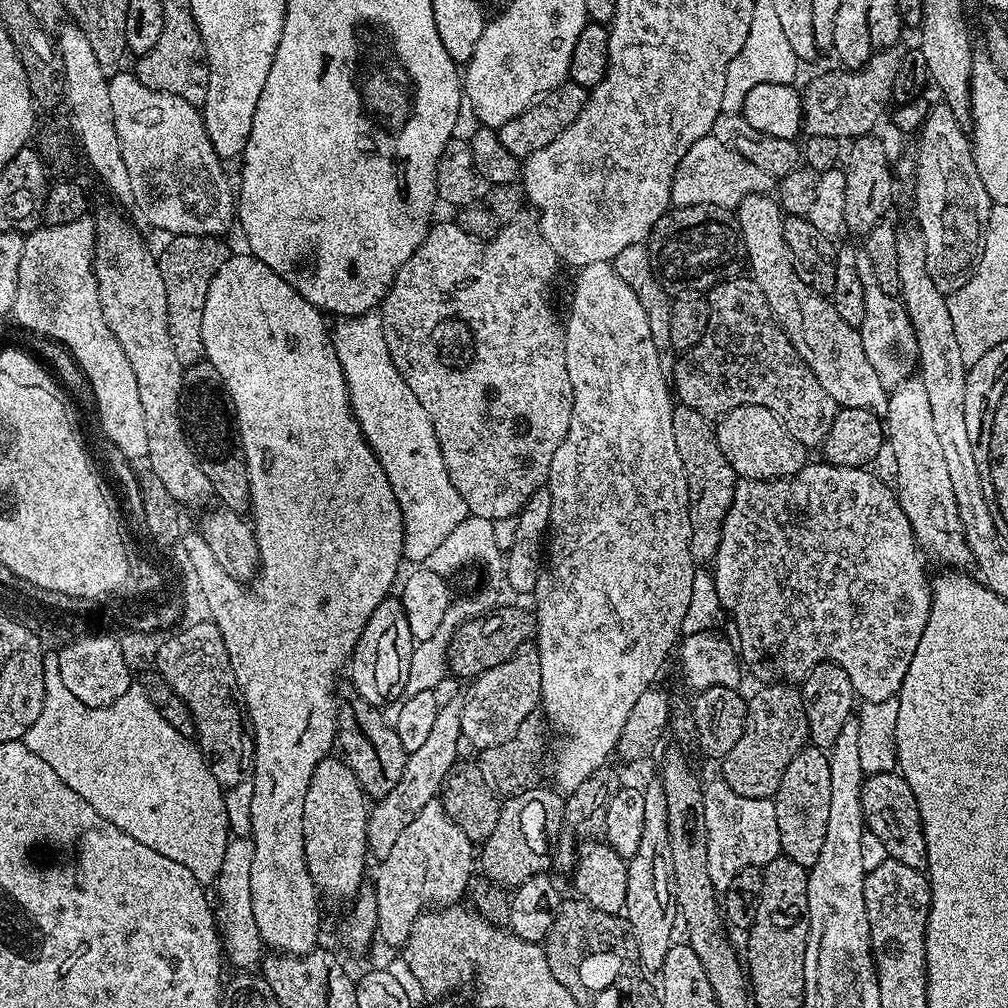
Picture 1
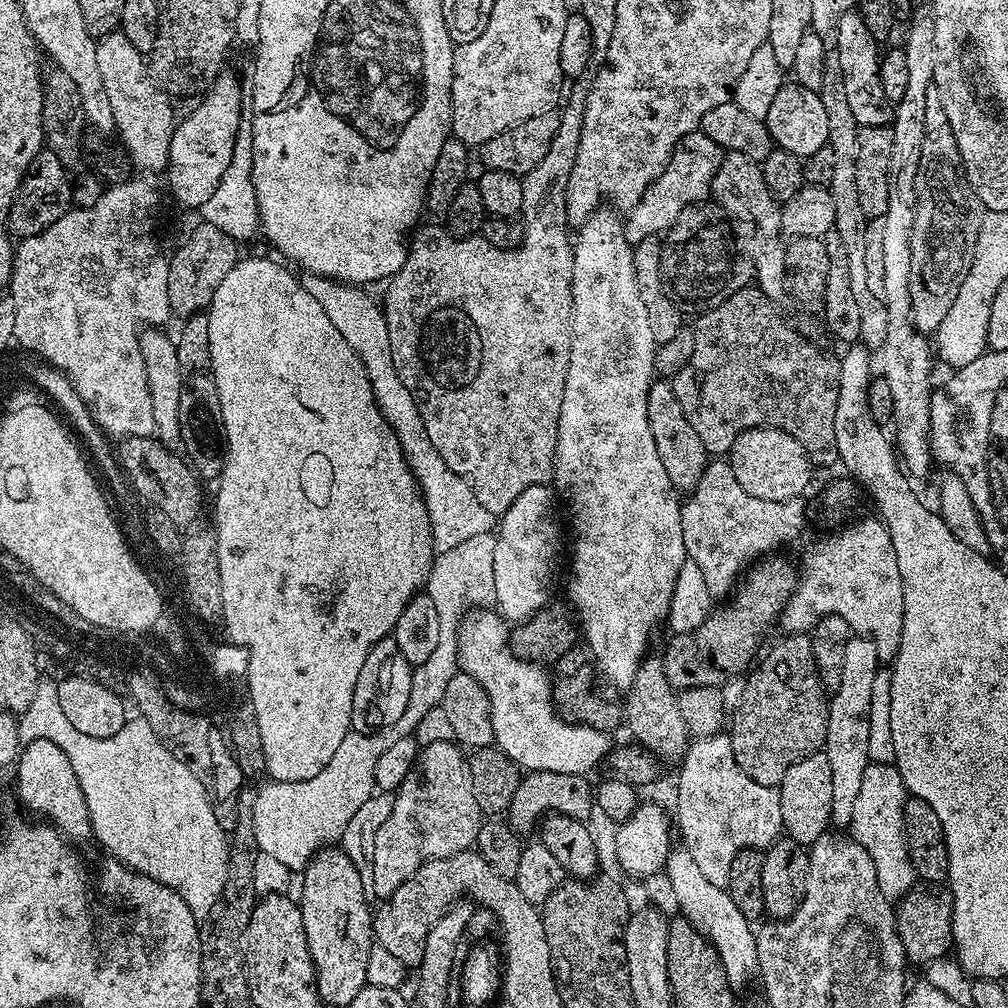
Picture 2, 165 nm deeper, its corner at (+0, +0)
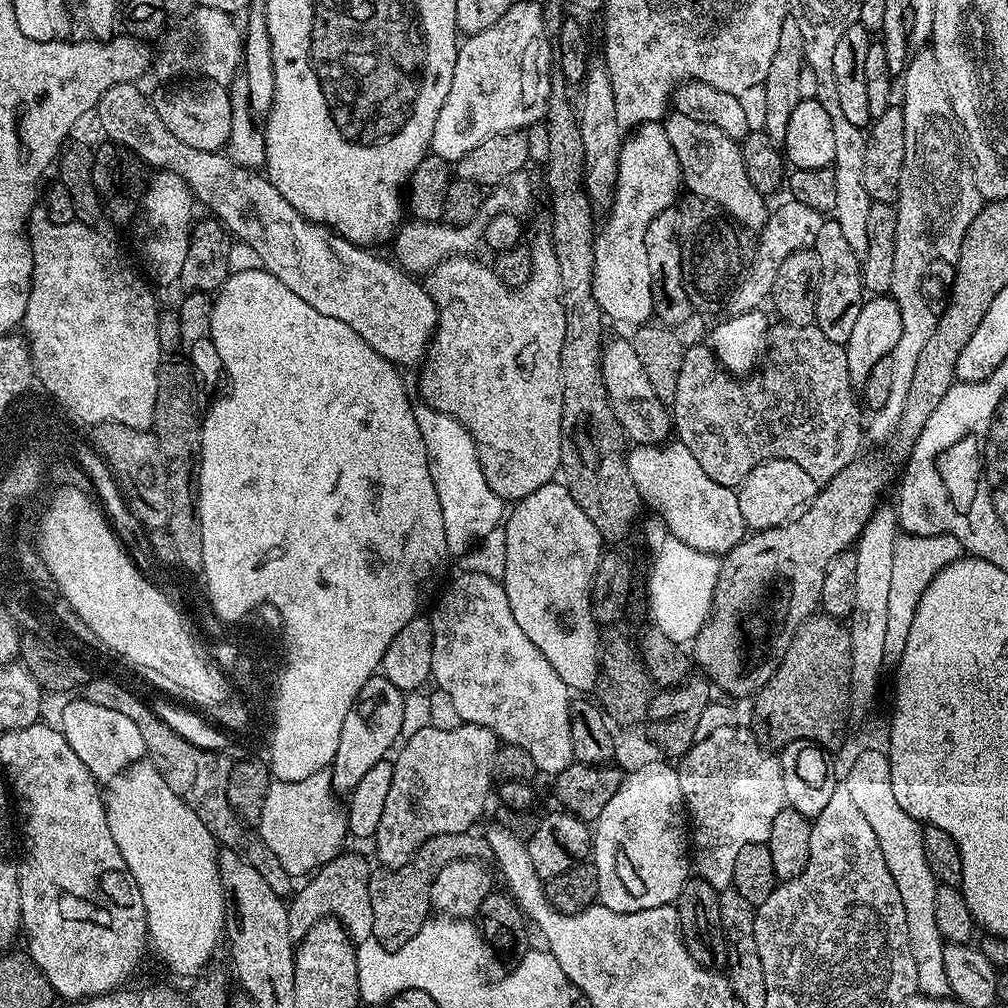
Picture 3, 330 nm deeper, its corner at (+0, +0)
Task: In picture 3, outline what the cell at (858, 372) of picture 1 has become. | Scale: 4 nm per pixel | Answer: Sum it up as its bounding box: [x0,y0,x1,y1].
[663,110,770,229]

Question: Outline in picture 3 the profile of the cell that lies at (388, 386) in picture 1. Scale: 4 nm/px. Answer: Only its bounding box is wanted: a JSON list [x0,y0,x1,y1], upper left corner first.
[415,404,506,557]

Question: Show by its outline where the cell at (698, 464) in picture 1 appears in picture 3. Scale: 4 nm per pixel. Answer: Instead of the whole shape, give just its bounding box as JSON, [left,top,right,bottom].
[600,339,673,445]

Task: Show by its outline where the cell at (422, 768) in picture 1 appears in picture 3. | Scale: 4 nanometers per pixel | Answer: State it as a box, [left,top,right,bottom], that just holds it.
[287,853,374,944]

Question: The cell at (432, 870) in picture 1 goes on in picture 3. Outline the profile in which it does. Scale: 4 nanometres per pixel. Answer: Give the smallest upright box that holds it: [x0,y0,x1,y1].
[374,722,498,870]

